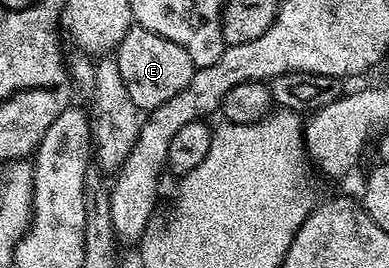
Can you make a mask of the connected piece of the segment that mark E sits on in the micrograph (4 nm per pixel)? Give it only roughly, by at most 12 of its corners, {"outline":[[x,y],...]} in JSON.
{"outline":[[136,24],[115,57],[138,110],[191,83],[191,56]]}

